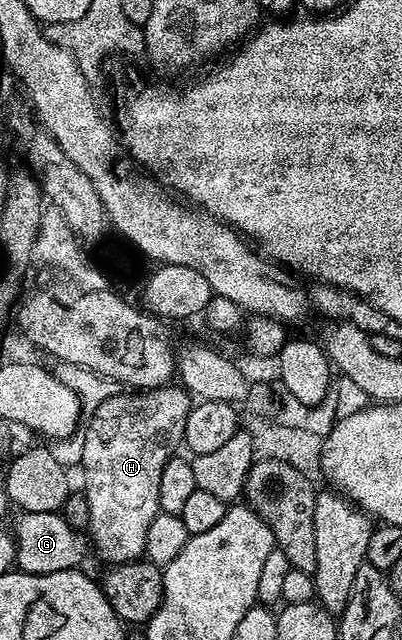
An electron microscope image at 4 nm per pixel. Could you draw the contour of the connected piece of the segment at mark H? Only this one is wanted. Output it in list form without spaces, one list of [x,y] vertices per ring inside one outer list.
[[[175,383],[159,386],[146,391],[127,391],[110,397],[90,414],[91,422],[82,430],[83,439],[83,486],[81,492],[88,501],[89,541],[99,552],[99,557],[108,566],[123,565],[127,561],[137,561],[144,556],[145,535],[149,523],[158,515],[159,500],[157,490],[161,484],[161,470],[177,450],[183,445],[185,419],[189,415],[193,398],[186,389]]]

